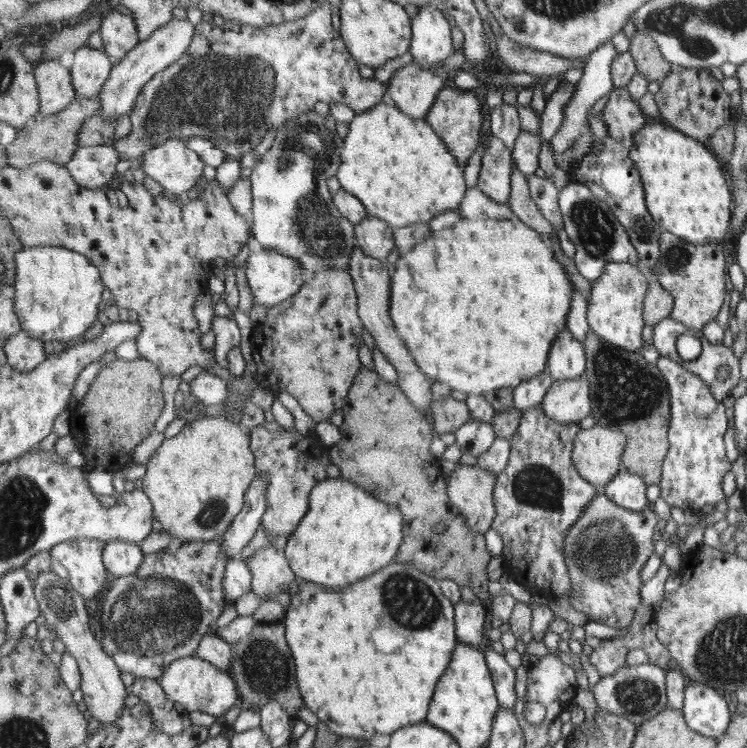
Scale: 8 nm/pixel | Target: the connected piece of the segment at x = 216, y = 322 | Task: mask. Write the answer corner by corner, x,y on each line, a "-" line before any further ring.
213,317
211,320
211,330
214,333
214,358
218,365
228,369
229,352
237,346
241,346
241,330
237,326
235,319

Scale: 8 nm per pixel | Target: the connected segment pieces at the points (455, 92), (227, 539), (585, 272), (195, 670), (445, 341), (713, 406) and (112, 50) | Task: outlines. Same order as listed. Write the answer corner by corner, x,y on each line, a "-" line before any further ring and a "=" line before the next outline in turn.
452,85
445,86
425,118
446,142
451,154
456,156
463,167
467,167
471,155
477,151
477,147
481,144
481,137
483,137
481,126
483,126
485,116
483,116
483,106
481,106
483,100
477,96
479,91
462,90
=
257,472
251,488
247,491
243,510
220,539
229,557
238,558
241,550
249,544
249,540
262,526
262,518
267,510
267,486
269,486
267,475
=
569,183
560,190
560,208
569,240
576,245
574,262
580,274
594,282
611,262
631,262
639,266
639,251
630,234
612,212
612,209
595,197
594,192
579,183
=
196,656
173,662
159,682
171,700
180,702
191,712
205,713
213,717
225,715
235,706
237,699
241,698
238,686
229,671
221,671
211,662
=
514,216
509,219
461,219
455,227
438,231
432,234
423,244
412,248
407,254
400,255
392,266
391,282
391,317
401,339
405,341
407,349
411,351
415,363
421,366
421,372
435,381
444,382
451,389
458,390
468,395
485,395
501,388
516,388
522,382
535,378
548,368
549,354
553,342
558,340
559,334
568,328
568,316
574,302
573,282
569,274
555,258
551,244
545,236
537,230
530,228
525,222
=
659,355
657,366
670,386
672,406
668,437
670,450
659,483
661,498
669,506
681,508
685,512
697,512
699,508
709,504
721,507
721,500
725,500
721,492
721,480
725,472
729,472
729,462
725,458
723,446
723,434
727,430
724,404
719,404
709,392
706,382
672,358
=
110,10
102,18
99,29
103,50
110,56
113,65
119,64
141,42
134,17
116,10

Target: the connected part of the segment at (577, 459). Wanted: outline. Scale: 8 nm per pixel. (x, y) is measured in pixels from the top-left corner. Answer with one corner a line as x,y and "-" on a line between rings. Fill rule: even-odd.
596,423
588,429
580,429
572,459
583,478
593,486
605,488
623,469
625,446
627,434

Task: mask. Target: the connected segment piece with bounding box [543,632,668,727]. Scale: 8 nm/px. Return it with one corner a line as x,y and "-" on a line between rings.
549,632
549,634
543,638
543,644
548,649
549,654
553,657
556,655
556,658
561,660
561,662
565,662
569,668
573,668
573,670
577,672
578,689
587,690
595,695
597,705
602,710
623,716
640,727
645,722
658,717
658,715
668,707
668,671
650,663
641,665
625,664
620,670
617,670
617,672
603,677
600,682
597,682
596,686
591,686
589,685
585,673
581,673
581,671
573,665
571,654
563,648
562,642
563,637
555,634
555,632

